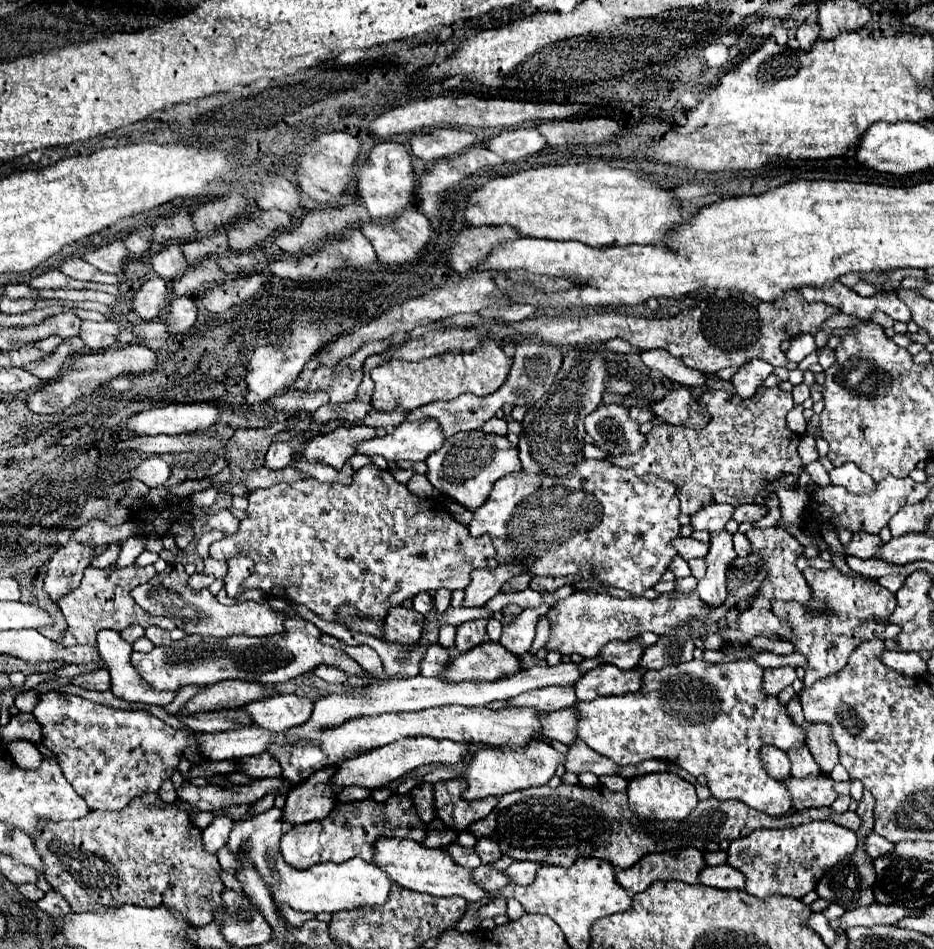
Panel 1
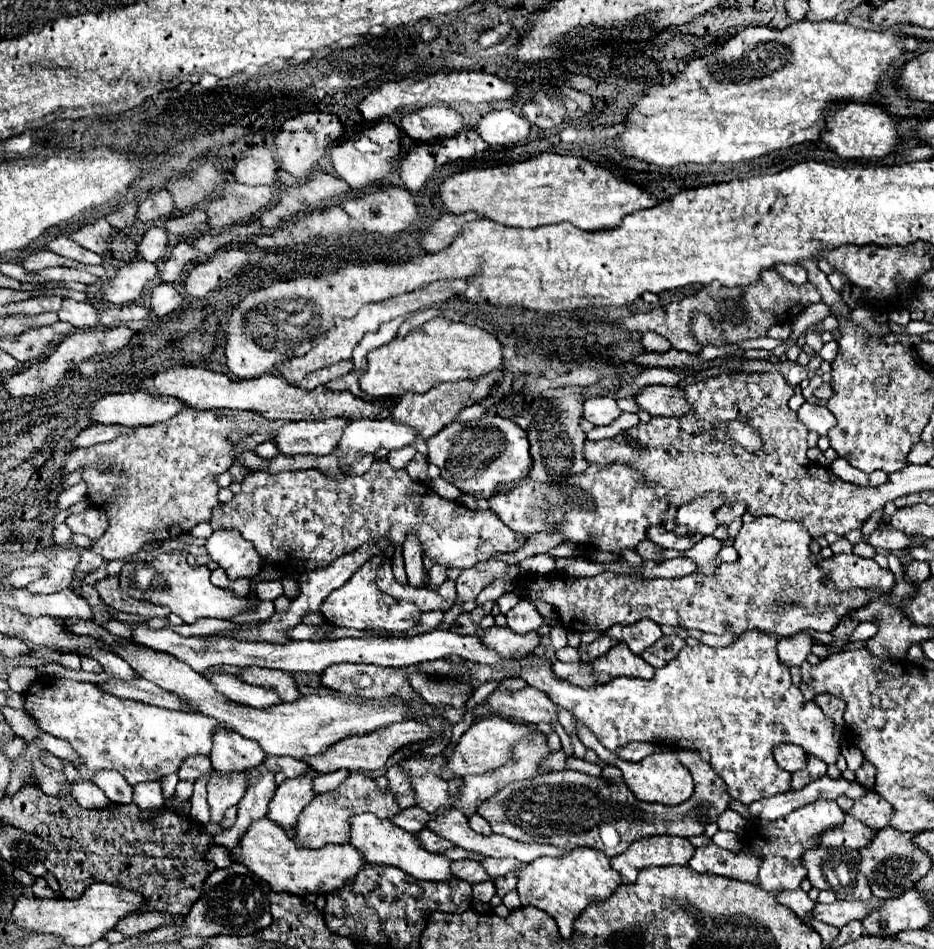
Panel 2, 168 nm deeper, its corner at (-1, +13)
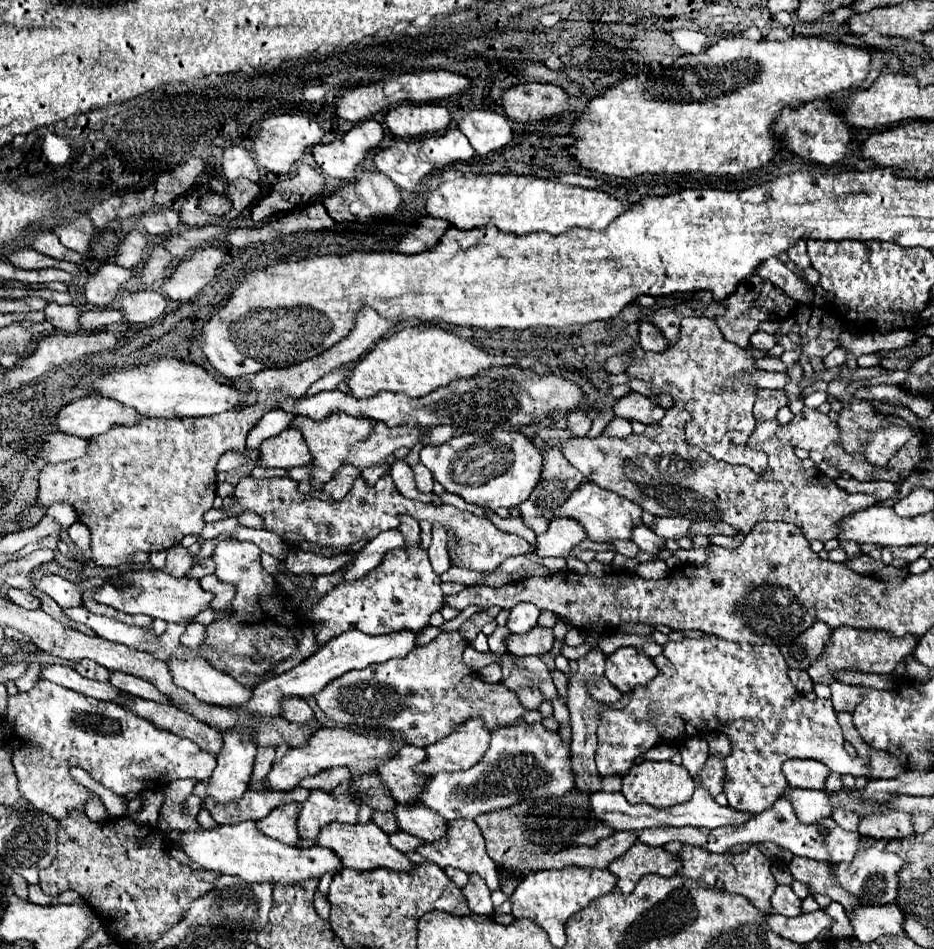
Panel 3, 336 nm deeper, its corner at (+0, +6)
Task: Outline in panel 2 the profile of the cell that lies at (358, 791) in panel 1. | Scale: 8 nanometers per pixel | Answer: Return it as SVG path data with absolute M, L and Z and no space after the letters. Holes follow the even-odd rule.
M338 770L338 772L330 772L330 774L320 774L314 778L314 792L328 792L334 790L334 786L338 786L342 780L346 780L348 772L346 770Z

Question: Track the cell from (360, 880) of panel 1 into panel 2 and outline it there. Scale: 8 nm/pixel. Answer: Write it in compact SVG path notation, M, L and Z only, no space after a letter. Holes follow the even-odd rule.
M268 818L254 822L242 836L238 848L230 850L230 856L234 862L242 862L248 870L266 880L274 892L288 892L294 896L334 892L366 866L364 856L352 844L326 844L318 850L298 848L288 834Z

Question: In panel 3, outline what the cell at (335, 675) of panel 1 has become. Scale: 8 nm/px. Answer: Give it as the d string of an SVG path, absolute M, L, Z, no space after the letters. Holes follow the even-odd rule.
M443 631L429 645L415 647L403 659L373 663L333 679L315 695L319 709L335 723L355 725L371 731L387 731L393 739L427 747L449 735L471 717L483 719L487 729L513 725L527 711L517 695L503 683L485 683L463 663L467 641L459 631Z

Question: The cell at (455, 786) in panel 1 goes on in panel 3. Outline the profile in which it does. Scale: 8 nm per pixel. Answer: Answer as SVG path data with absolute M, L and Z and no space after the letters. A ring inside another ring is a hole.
M405 745L393 759L377 767L377 775L397 803L417 803L417 793L425 787L427 777L415 773L415 767L423 763L425 757L425 749Z

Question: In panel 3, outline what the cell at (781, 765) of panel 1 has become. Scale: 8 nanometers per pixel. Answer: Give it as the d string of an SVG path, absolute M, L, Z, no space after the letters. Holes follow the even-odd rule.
M791 759L783 765L783 773L791 787L805 787L805 789L823 789L829 777L829 767L809 759Z

